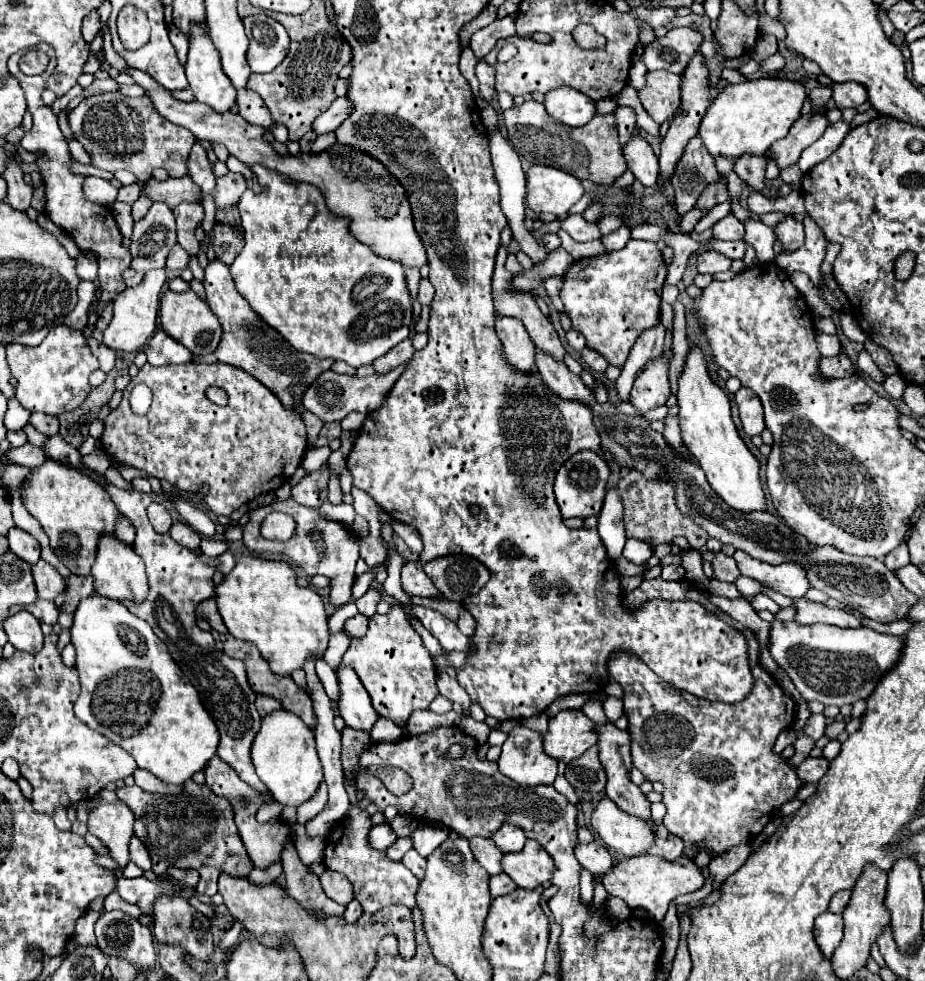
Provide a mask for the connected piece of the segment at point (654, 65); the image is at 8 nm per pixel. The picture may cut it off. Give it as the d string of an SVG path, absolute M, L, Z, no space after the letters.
M670 28L666 36L650 42L642 54L648 70L668 70L682 74L688 60L702 44L702 34L690 28Z

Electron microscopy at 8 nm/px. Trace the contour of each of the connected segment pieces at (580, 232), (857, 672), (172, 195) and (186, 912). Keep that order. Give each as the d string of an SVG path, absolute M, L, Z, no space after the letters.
M572 214L562 222L562 228L576 240L576 242L590 242L600 240L600 230L596 224L590 224L582 218L582 214Z
M774 620L770 642L770 654L774 656L778 666L788 672L796 690L802 696L794 714L794 730L798 734L798 740L794 742L796 754L788 760L792 766L798 766L814 748L814 740L802 732L810 716L808 702L818 700L822 704L844 706L854 704L858 698L868 698L874 692L874 686L886 674L886 670L894 668L896 660L900 660L904 648L902 636L880 634L866 626L860 626L856 630L842 630L826 624L800 626L798 622L780 620Z
M190 176L170 178L166 182L158 182L154 178L146 180L146 194L152 200L160 200L170 208L176 208L180 202L202 202L204 192L200 186L192 182Z
M162 894L154 900L154 938L160 944L182 946L190 956L196 956L202 960L214 954L214 940L212 940L208 918L200 914L194 906L190 906L190 902L182 896Z

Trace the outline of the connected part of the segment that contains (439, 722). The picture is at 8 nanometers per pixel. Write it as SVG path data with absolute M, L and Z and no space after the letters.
M420 710L414 712L406 724L406 734L410 736L418 736L424 732L430 732L432 728L440 728L440 726L458 726L462 720L460 714L456 712L448 712L448 714L434 714L430 710Z

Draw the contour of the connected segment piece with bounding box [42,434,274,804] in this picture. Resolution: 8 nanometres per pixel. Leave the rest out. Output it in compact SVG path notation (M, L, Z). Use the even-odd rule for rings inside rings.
M58 434L46 438L42 448L44 448L44 454L48 458L52 458L52 460L64 464L64 466L70 466L74 470L80 470L86 476L90 476L92 480L96 480L96 484L100 484L110 494L116 508L132 520L132 524L136 528L134 550L142 560L148 560L146 562L148 598L140 604L138 602L124 602L124 606L132 614L136 614L140 620L144 620L152 626L154 634L168 646L176 664L184 670L184 674L188 674L188 678L192 682L196 682L202 704L210 712L210 716L214 718L218 732L220 732L218 756L224 762L228 762L246 784L250 784L256 792L260 792L264 796L266 804L272 804L274 798L272 798L272 794L268 794L268 788L264 786L264 782L260 782L260 778L258 778L258 774L252 766L252 758L250 758L252 738L260 730L260 716L258 716L258 710L254 706L256 694L252 692L252 688L248 686L248 680L246 680L246 670L244 670L246 666L244 666L242 660L234 660L234 658L218 652L216 646L214 646L212 634L204 632L196 626L196 614L194 614L194 610L200 602L214 598L214 594L216 594L214 592L214 580L212 580L214 574L216 572L228 574L228 570L232 570L234 564L236 564L236 556L232 552L224 552L216 558L218 560L216 568L208 566L196 552L174 542L170 534L158 534L156 530L152 530L148 516L146 516L146 508L148 508L148 502L150 502L148 494L138 492L138 490L122 490L122 488L116 488L114 484L106 482L104 474L98 474L98 472L90 470L88 466L84 466L78 448L64 442L64 438L60 438Z

